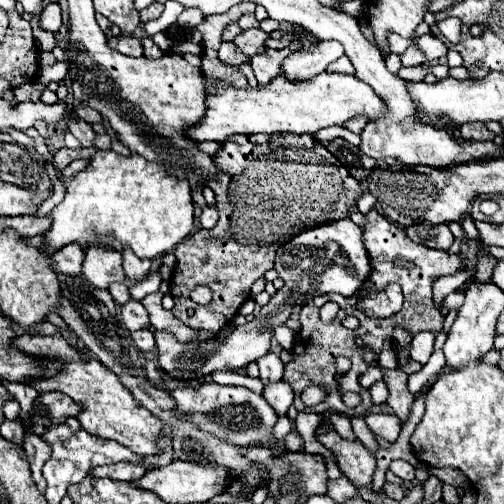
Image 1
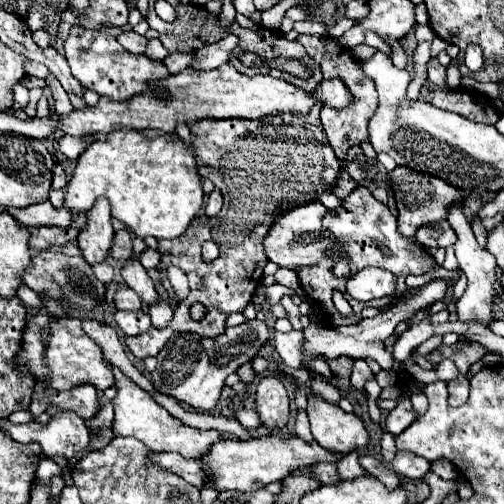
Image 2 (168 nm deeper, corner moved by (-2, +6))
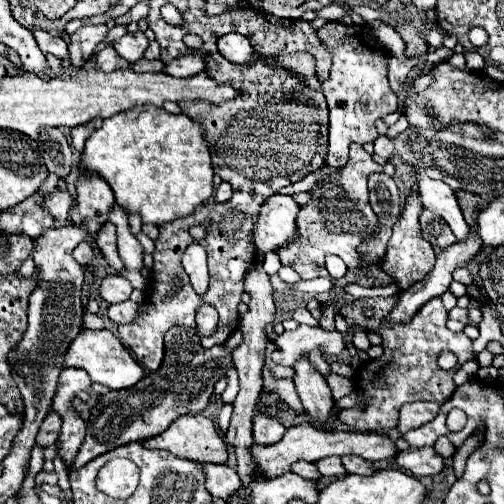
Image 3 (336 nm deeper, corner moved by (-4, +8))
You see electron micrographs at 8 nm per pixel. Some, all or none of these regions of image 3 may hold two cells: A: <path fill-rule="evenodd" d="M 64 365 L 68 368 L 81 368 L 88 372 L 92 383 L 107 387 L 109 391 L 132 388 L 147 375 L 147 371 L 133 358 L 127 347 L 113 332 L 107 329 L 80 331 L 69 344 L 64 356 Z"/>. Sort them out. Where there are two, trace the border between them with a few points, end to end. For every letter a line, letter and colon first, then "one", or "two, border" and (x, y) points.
A: one

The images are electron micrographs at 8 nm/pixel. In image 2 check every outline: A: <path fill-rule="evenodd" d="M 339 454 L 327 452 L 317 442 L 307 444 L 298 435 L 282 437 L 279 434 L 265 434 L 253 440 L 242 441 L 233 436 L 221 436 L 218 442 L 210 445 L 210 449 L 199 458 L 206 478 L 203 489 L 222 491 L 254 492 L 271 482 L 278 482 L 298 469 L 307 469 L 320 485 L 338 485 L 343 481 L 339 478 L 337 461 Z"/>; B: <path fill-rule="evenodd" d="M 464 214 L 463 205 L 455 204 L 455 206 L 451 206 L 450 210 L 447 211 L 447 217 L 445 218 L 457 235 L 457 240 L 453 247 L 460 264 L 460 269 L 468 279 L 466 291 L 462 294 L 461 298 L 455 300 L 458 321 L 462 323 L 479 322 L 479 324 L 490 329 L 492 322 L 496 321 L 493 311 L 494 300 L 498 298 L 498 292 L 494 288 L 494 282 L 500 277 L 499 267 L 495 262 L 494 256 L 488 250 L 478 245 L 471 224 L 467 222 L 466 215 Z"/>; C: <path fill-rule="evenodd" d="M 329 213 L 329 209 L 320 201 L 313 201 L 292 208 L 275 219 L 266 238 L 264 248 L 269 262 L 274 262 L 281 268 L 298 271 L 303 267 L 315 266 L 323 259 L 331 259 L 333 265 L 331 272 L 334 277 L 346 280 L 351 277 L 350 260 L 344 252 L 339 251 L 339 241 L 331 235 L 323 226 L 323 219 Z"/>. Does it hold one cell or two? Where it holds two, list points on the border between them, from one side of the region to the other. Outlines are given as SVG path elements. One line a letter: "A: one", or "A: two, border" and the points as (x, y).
A: two, border (336, 462), (314, 462), (307, 469)
B: one
C: one

